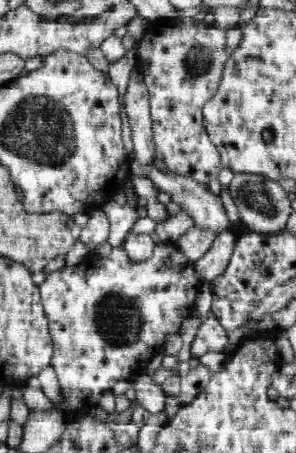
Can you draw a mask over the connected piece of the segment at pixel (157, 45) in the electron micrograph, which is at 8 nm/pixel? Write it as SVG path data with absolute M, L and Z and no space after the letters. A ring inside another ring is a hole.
M191 17L180 27L160 25L139 39L136 64L144 74L150 94L150 120L155 153L160 153L168 169L190 175L200 184L218 179L224 168L222 157L203 122L203 105L217 92L225 63L240 45L240 26L216 29Z

